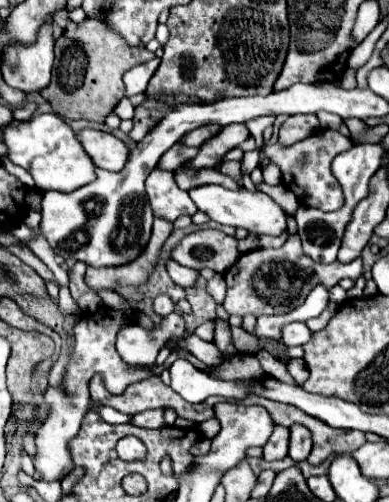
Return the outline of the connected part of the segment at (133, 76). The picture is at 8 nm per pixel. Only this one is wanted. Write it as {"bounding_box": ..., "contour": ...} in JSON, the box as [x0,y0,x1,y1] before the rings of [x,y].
{"bounding_box":[123,57,159,97],"contour":[[[155,57],[151,61],[147,61],[143,65],[135,65],[135,69],[127,71],[125,77],[123,77],[123,81],[125,81],[125,97],[133,97],[137,93],[145,93],[147,83],[153,77],[153,73],[157,71],[157,67],[159,67],[159,59]]]}

